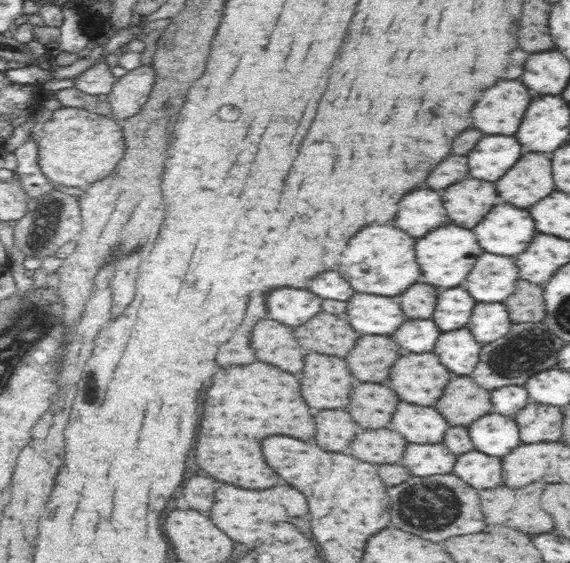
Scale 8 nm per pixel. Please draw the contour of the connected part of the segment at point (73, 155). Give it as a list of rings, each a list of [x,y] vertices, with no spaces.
[[[63,107],[49,113],[49,116],[40,122],[37,143],[39,165],[42,173],[50,181],[66,187],[86,188],[100,179],[104,179],[124,157],[126,144],[120,122],[112,116],[97,115],[94,111]]]

